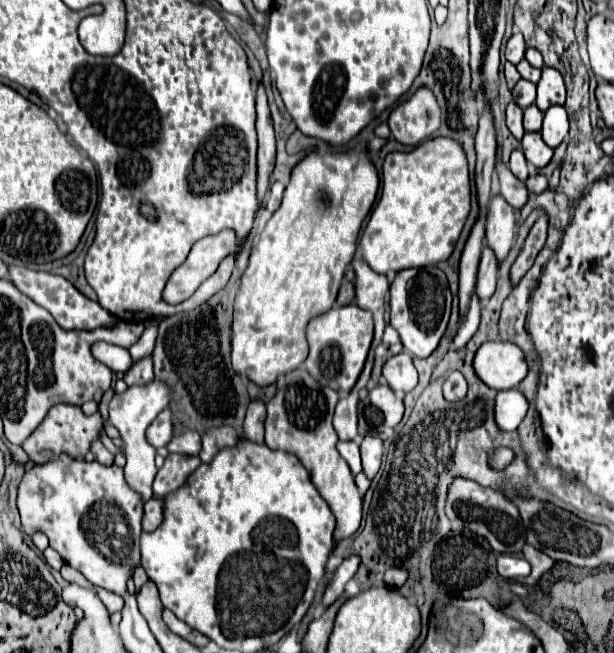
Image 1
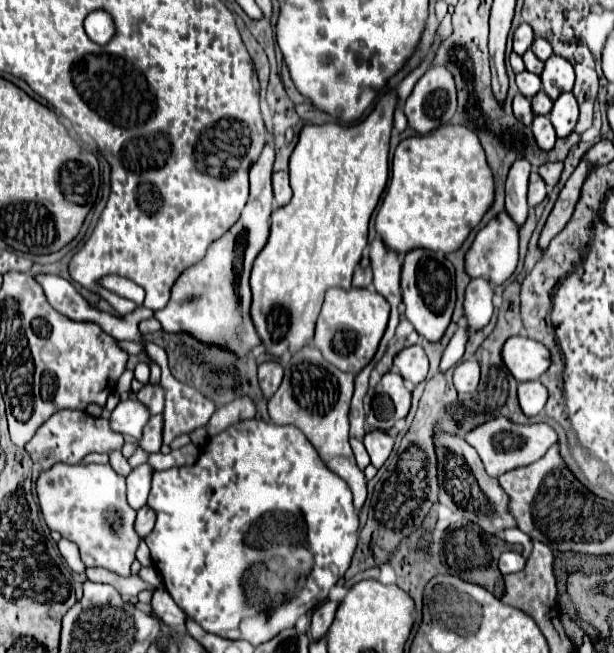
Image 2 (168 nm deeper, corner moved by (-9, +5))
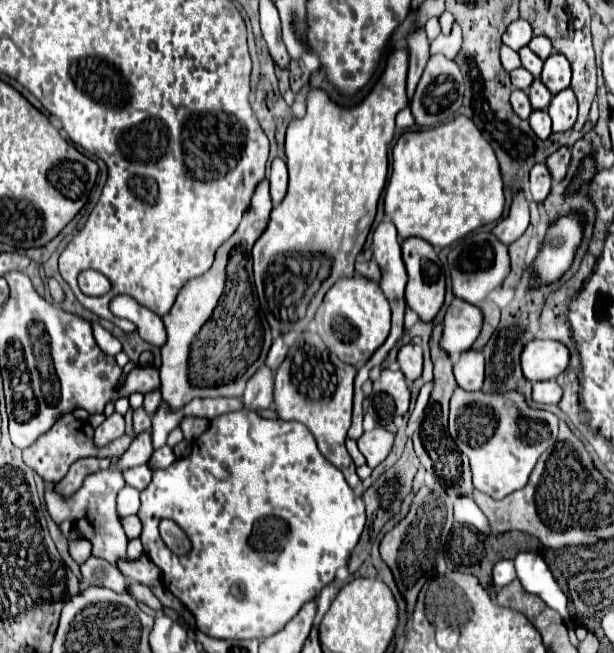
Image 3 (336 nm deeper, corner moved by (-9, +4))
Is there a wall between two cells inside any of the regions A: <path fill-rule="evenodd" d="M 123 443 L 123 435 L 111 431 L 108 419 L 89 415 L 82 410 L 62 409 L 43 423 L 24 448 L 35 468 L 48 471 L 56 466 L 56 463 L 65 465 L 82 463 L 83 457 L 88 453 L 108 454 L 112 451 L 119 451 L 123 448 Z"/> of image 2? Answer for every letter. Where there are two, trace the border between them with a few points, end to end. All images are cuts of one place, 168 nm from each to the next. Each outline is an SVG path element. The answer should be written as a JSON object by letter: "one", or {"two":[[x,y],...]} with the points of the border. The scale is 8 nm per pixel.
{"A":"one"}

